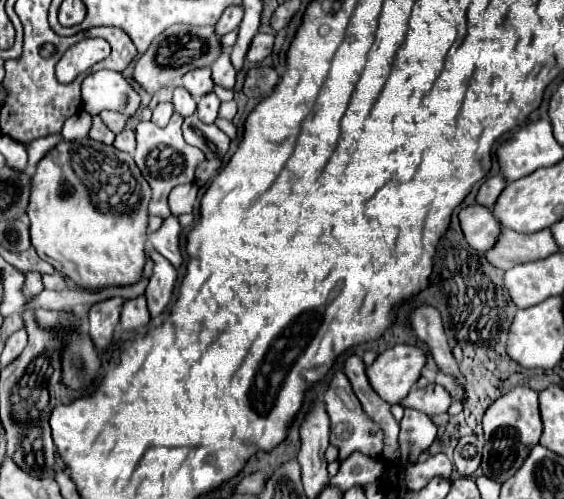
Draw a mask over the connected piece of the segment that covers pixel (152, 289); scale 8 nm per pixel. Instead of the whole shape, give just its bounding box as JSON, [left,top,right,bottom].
[145,251,177,319]

